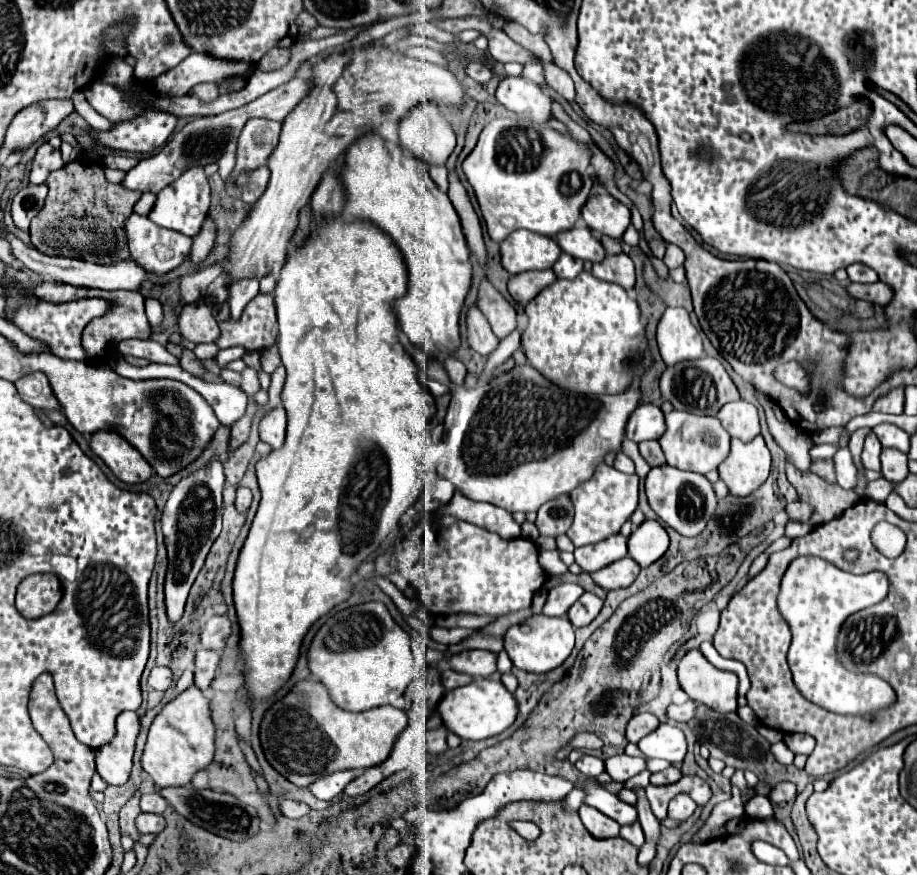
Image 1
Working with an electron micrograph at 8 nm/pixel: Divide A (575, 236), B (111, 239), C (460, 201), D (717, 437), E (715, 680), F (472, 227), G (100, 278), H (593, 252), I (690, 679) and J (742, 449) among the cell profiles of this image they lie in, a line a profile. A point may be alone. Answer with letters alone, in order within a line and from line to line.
A H
B
C F
D
E I
G
J

